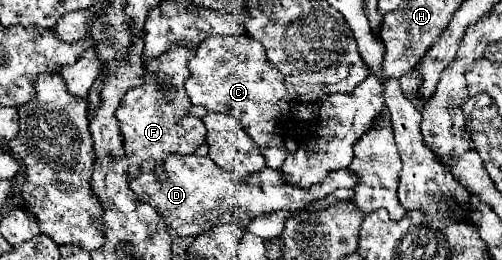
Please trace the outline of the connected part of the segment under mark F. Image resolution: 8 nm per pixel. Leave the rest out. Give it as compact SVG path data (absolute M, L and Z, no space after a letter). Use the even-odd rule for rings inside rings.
M177 46L177 50L169 50L165 58L159 58L157 62L149 62L145 72L145 86L139 86L137 90L129 90L125 98L121 100L121 106L117 108L117 118L121 122L121 134L125 138L125 152L129 154L129 174L135 178L137 168L141 162L153 160L157 164L157 170L161 170L161 162L167 154L179 152L179 154L191 154L197 150L199 144L205 142L205 124L189 116L189 96L185 94L183 80L189 76L187 62L193 58L193 50L185 50L185 46ZM157 72L161 72L161 78L165 78L167 84L173 84L175 92L163 92L157 88Z

